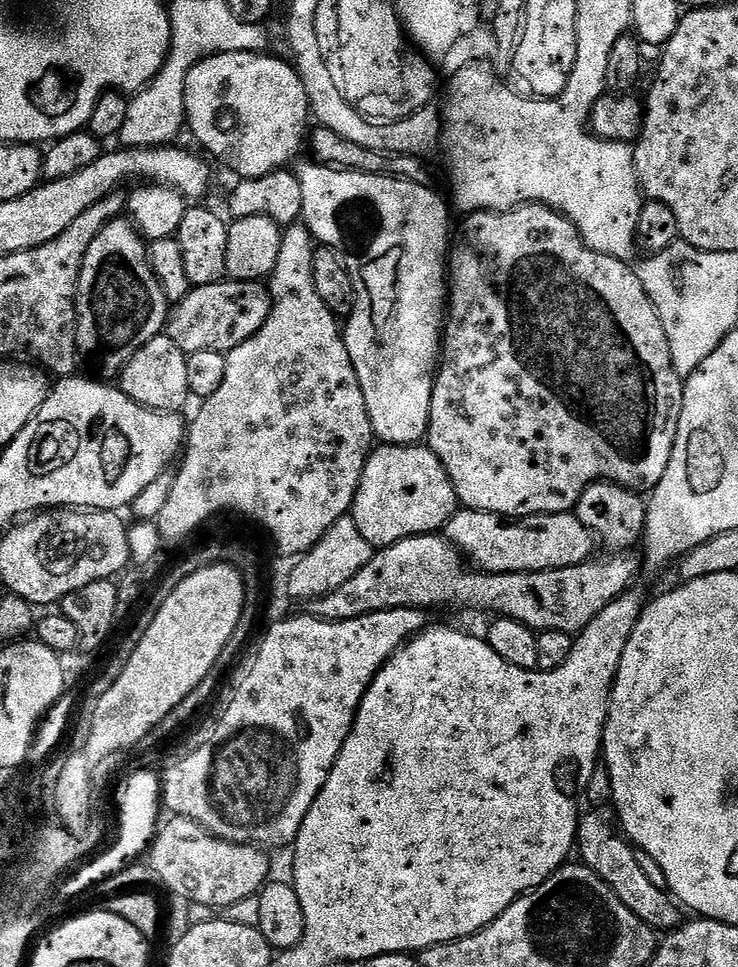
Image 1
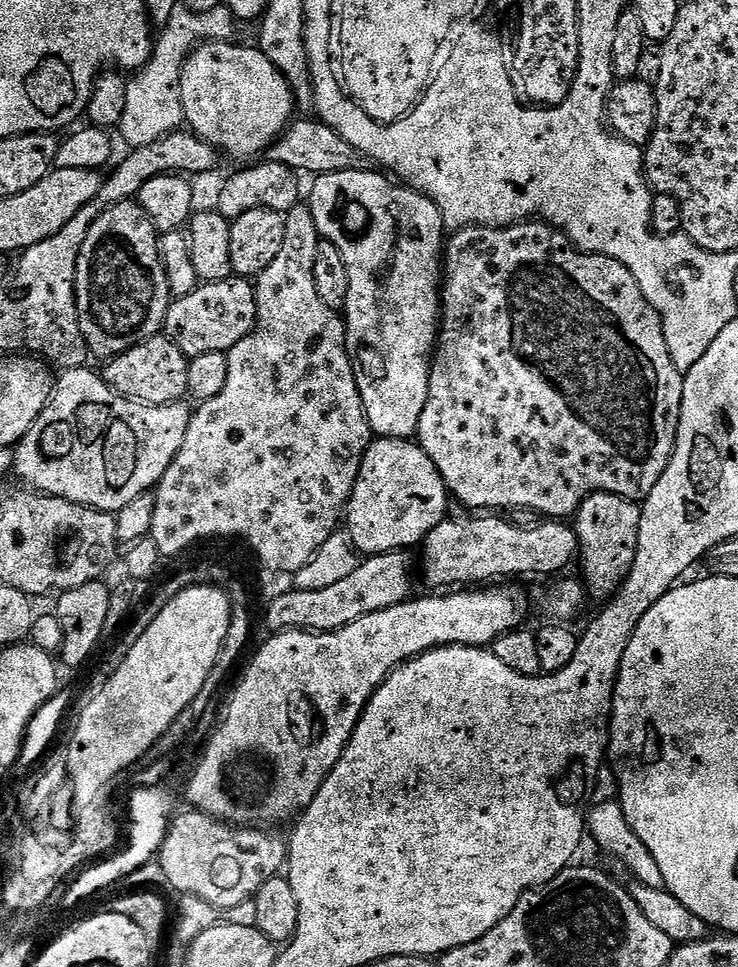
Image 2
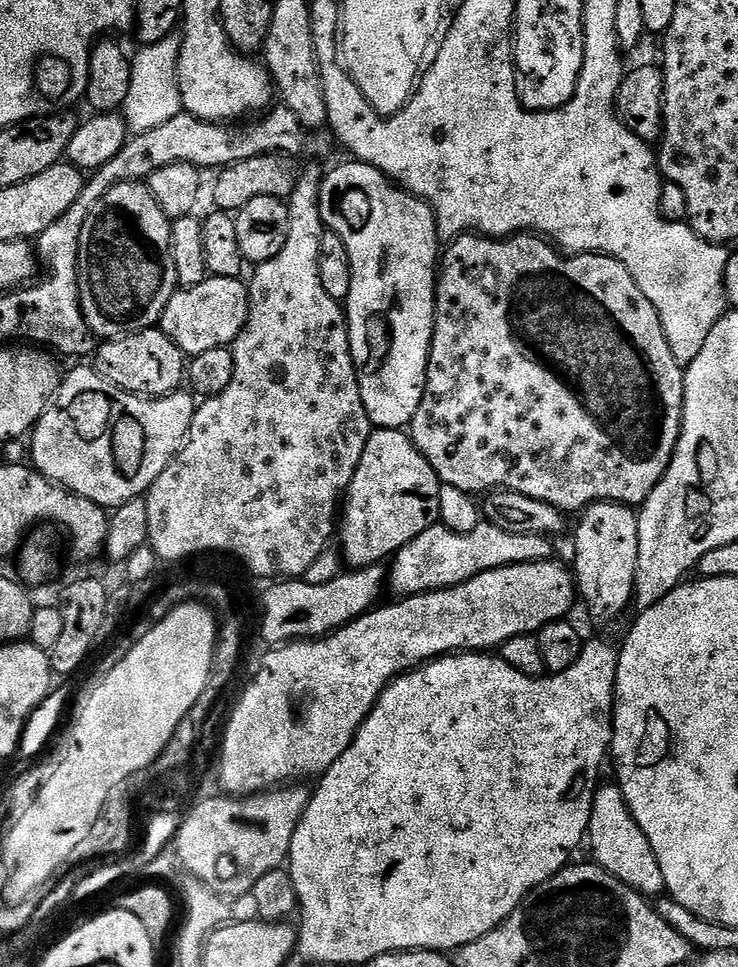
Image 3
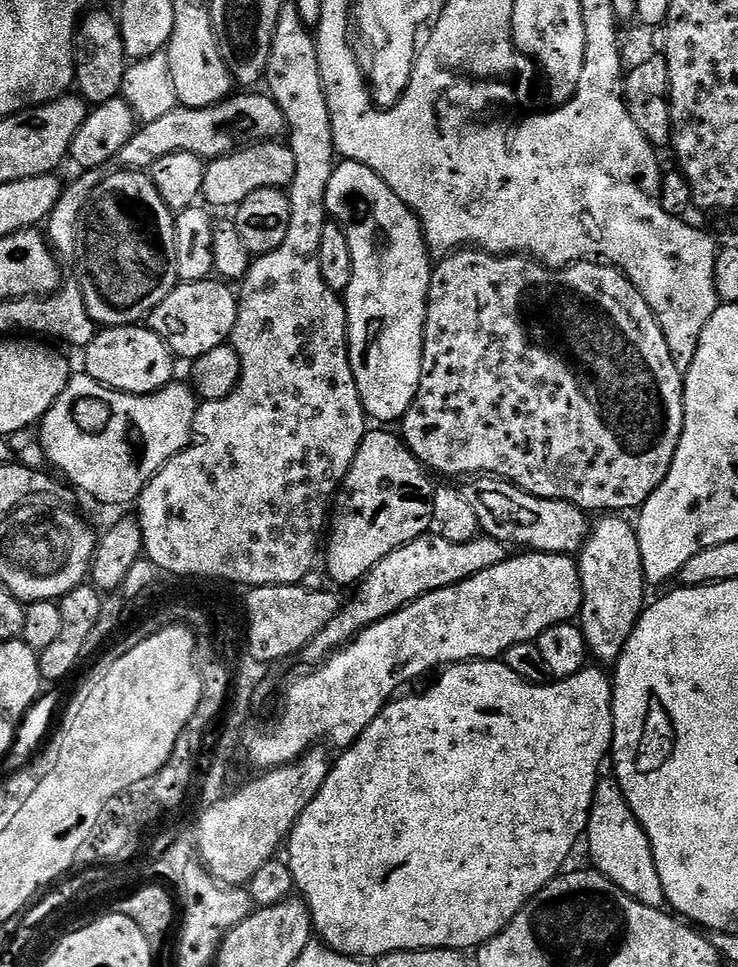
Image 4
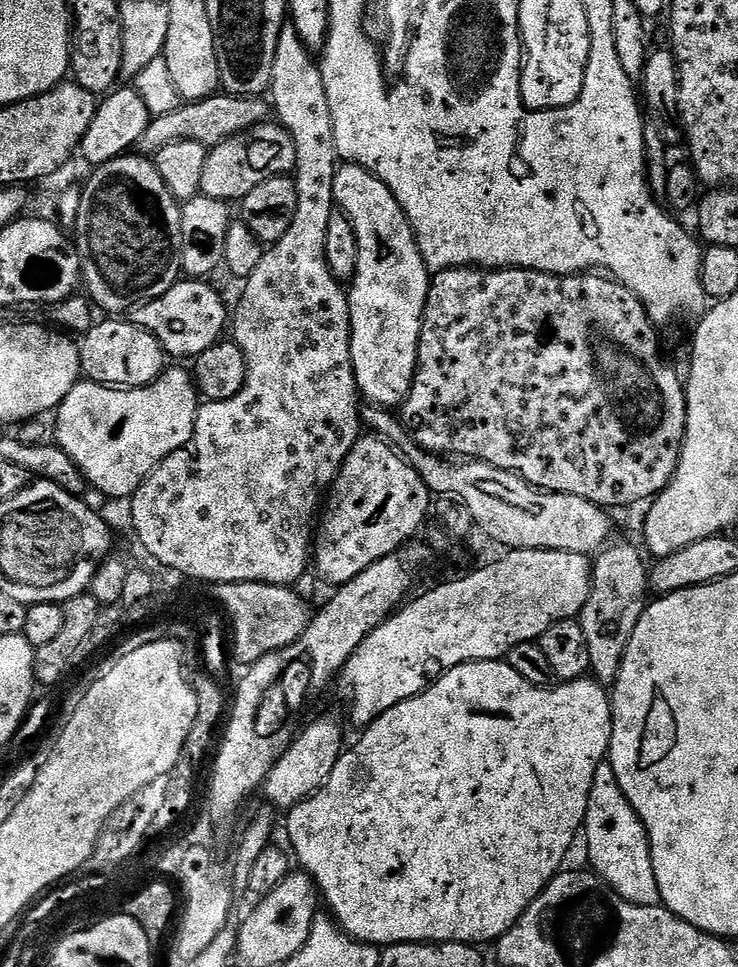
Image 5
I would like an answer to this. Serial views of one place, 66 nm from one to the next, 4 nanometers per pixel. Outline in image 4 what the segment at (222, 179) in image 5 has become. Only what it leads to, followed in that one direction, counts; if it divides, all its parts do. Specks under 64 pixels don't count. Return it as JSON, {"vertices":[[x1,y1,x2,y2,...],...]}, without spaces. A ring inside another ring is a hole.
{"vertices":[[287,143,250,144,246,148,231,152,228,156,220,156,216,160,207,161,202,182,203,203,212,210,215,208,235,209,243,200,250,198,250,194,254,194,254,190,287,189,294,178,295,169,294,154]]}

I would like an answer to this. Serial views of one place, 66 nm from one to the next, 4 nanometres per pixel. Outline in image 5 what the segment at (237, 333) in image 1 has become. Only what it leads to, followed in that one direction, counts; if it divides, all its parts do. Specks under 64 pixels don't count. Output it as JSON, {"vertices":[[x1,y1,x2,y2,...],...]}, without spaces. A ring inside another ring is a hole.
{"vertices":[[181,279,174,286,170,286,170,290,166,290,166,294,162,294,162,298,154,298,148,304,140,305,130,316,132,323,140,328,144,328,154,338,158,338,158,342,163,346,165,353,167,353,169,357,177,356,177,358,180,359,177,361,180,362,191,361,198,354,202,354,202,350,210,350,210,346,219,344,230,324,229,305,227,308,227,306,224,305,223,298,220,297,210,285,203,284,200,280,203,279]]}

